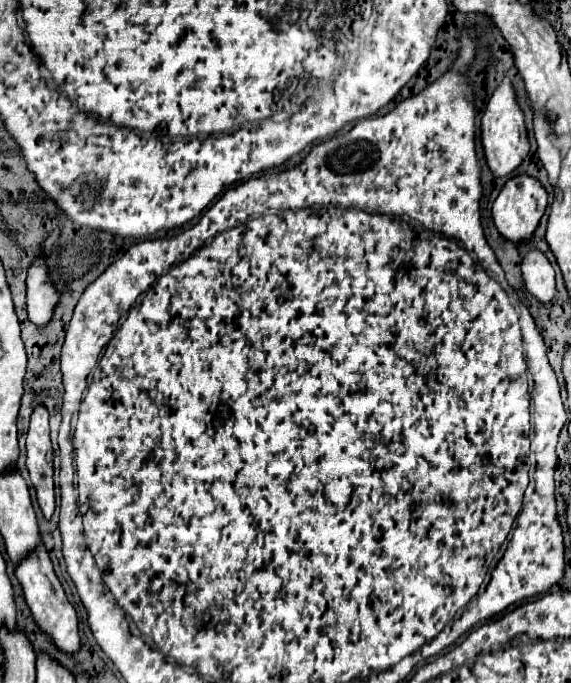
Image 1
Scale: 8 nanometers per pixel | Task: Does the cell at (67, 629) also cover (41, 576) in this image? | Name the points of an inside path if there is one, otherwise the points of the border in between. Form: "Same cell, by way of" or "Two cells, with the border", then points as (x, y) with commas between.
Same cell, by way of (55, 603)

